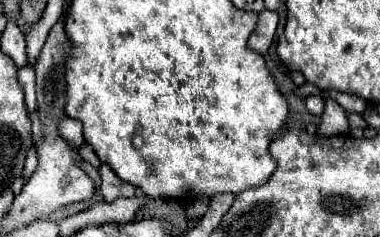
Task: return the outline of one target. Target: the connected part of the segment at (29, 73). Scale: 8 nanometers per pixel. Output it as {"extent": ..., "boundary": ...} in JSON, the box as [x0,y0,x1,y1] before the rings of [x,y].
{"extent":[17,64,35,112],"boundary":[[[31,64],[23,66],[17,70],[17,80],[19,84],[23,86],[23,92],[25,92],[25,104],[27,104],[27,110],[35,112],[35,70]]]}

